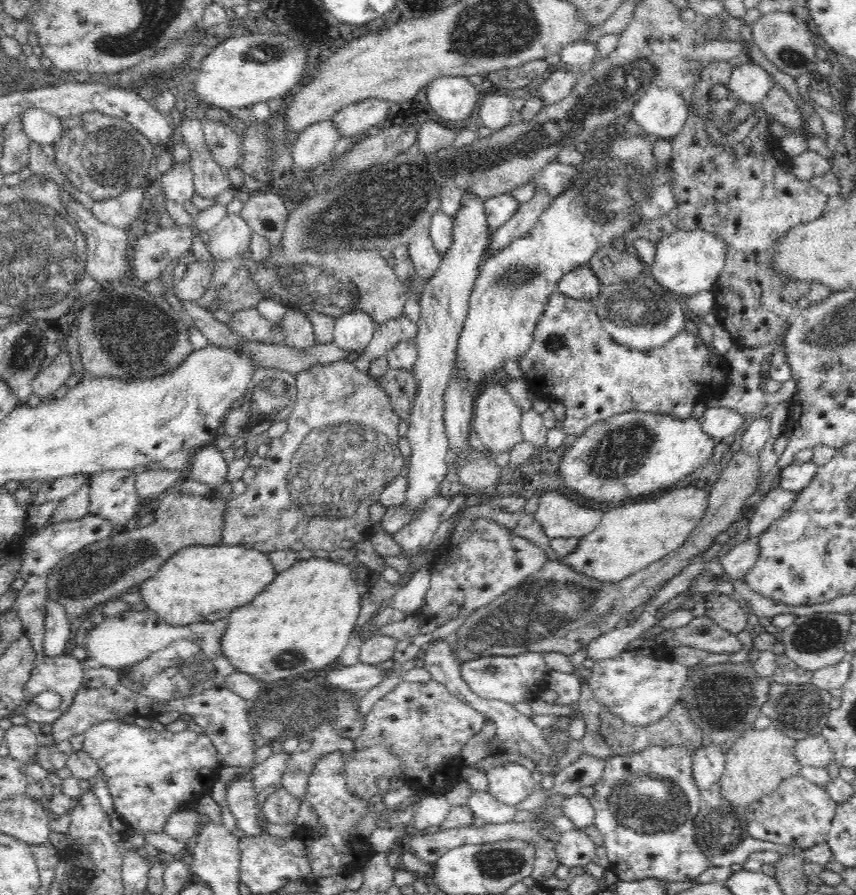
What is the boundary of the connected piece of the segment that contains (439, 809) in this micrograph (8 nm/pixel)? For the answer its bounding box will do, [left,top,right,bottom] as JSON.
[411,793,450,830]

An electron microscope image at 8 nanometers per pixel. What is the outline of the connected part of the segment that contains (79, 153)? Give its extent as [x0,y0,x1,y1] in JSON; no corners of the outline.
[53,111,153,202]

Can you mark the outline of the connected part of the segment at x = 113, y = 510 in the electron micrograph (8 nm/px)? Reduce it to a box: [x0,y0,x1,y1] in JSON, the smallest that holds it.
[89,469,142,534]

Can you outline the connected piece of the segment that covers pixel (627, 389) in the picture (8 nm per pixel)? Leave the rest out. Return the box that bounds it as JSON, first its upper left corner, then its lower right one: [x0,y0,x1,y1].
[518,291,730,436]

